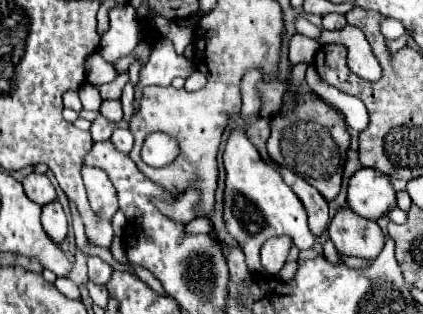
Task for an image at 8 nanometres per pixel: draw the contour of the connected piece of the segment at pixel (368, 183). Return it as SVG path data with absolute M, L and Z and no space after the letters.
M360 168L348 184L348 208L362 218L378 220L396 208L396 190L390 178L372 168Z

